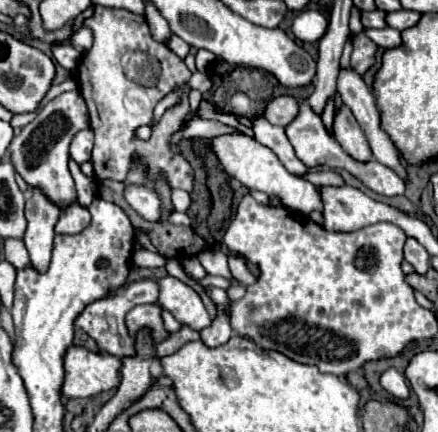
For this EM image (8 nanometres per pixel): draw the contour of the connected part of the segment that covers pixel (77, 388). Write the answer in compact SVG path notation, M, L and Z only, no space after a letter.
M72 346L64 358L64 368L66 368L66 380L64 380L62 394L66 398L88 398L88 396L118 388L122 360L110 354L94 354L82 346Z

